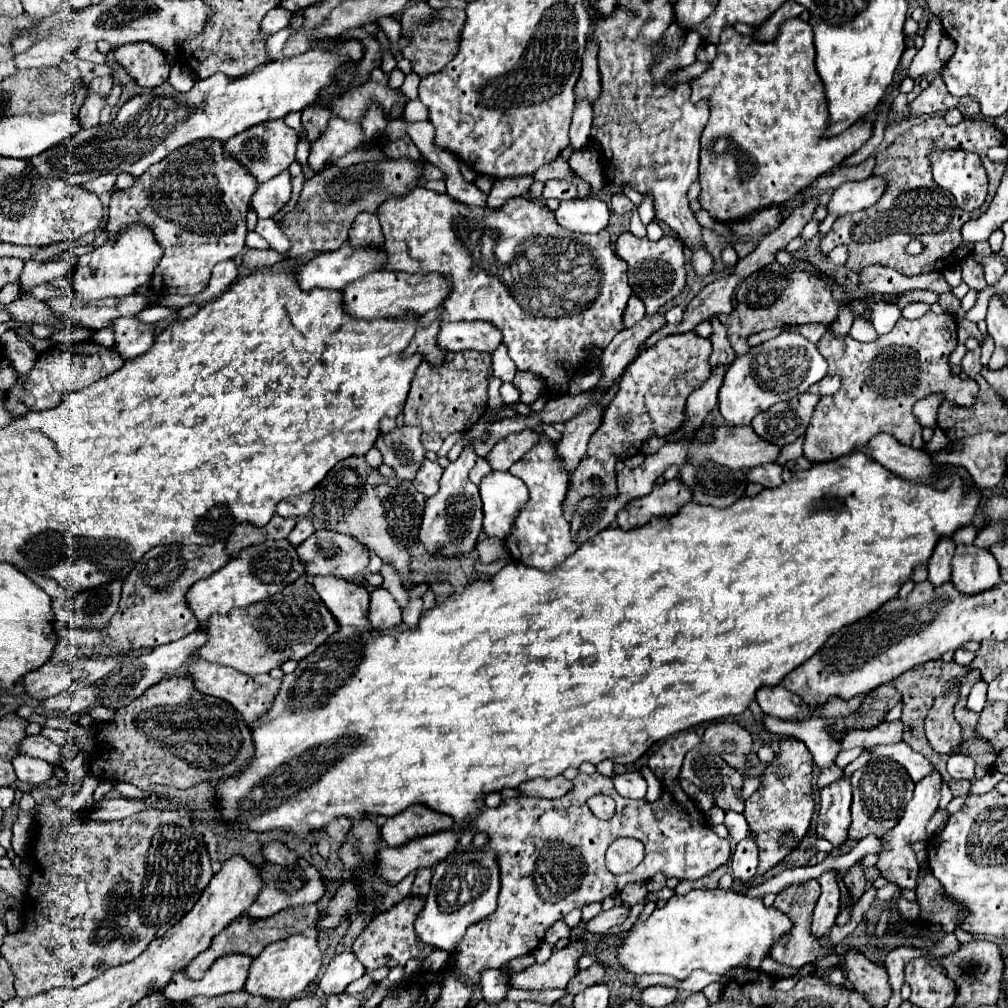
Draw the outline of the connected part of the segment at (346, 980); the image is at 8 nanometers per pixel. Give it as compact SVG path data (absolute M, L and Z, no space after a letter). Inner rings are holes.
M341 953L335 955L319 981L319 987L325 995L343 993L349 983L365 975L365 967L355 959L355 953Z

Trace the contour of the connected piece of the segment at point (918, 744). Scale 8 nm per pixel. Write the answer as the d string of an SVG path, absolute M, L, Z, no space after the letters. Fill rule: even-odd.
M935 659L935 661L927 661L927 663L919 665L919 667L913 667L911 671L905 671L905 673L899 677L899 681L897 681L897 679L893 681L893 685L895 685L895 687L899 685L899 691L903 693L903 711L901 711L903 741L905 741L913 751L925 755L925 757L931 761L933 769L937 769L937 771L941 773L941 777L947 781L947 785L951 787L951 791L953 791L955 797L969 791L969 781L955 781L955 779L945 771L947 755L939 755L939 753L935 753L935 751L929 747L929 743L927 743L927 739L925 739L925 731L923 731L923 721L925 721L925 717L927 717L927 711L933 707L933 701L935 701L939 695L945 695L947 691L951 691L951 687L955 687L957 683L959 683L959 687L961 687L959 701L967 701L969 687L973 685L973 683L969 681L969 675L971 675L973 671L975 671L975 669L973 669L971 665L957 665L957 663L953 663L953 661L951 661L951 663L945 663L943 659Z

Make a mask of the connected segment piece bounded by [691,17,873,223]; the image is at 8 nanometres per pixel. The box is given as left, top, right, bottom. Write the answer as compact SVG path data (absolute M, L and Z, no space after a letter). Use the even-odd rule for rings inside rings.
M799 17L785 21L773 41L755 41L753 37L739 35L733 27L725 27L717 43L717 57L701 77L691 81L691 101L697 103L701 99L709 101L711 117L701 135L699 203L701 209L721 223L729 223L727 219L731 217L735 221L751 217L765 207L785 205L811 185L813 179L829 173L835 165L853 155L873 133L871 123L861 119L837 137L823 137L829 125L829 113L823 83L815 71L813 29Z

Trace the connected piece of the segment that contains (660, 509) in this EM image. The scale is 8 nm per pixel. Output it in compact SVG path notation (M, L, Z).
M679 477L665 481L663 485L655 485L647 497L633 501L625 511L617 515L617 523L623 531L631 531L635 527L645 525L653 517L671 517L691 501L691 491L683 487Z

